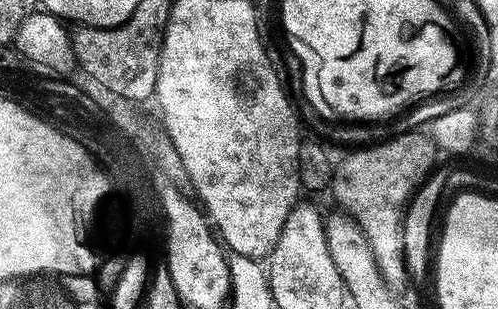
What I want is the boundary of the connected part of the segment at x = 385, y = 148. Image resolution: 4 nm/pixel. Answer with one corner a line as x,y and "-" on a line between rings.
427,133
422,134
400,134
397,138
389,137
387,140
379,141
373,145
365,145
363,148
353,149
353,154
348,154
344,159
339,159
334,170
334,190
336,186
336,198
341,202
343,209
351,218
355,218
368,239
376,266
389,286
399,287
400,281
406,278
402,215
406,210
406,203
413,197
414,191
429,177
433,169
438,149

